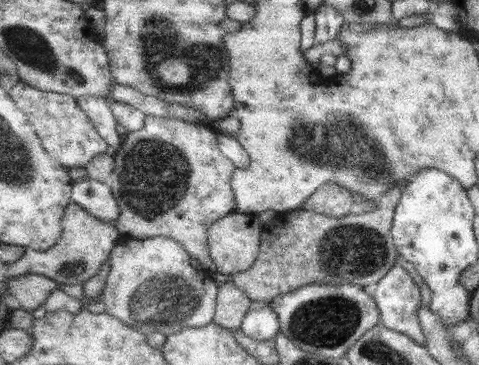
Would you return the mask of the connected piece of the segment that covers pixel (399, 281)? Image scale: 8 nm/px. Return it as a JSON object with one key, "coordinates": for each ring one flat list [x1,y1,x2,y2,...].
{"coordinates":[[395,264,384,277,375,285,374,293,371,295,376,301,376,307,380,311,379,325,385,329,406,335,414,342,425,345,426,339,418,319,418,307,422,303,420,288,412,280,399,264]]}

